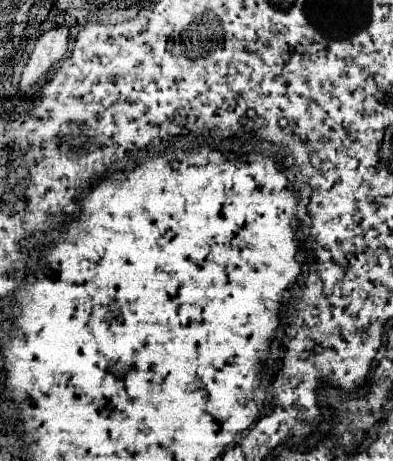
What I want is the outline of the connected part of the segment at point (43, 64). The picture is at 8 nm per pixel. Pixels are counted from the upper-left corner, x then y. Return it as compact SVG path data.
M55 28L55 30L41 34L41 38L37 40L37 44L31 52L27 66L23 68L23 76L21 76L21 84L19 84L19 90L23 94L29 92L31 88L35 88L41 80L45 80L47 74L51 72L53 64L57 64L65 56L67 36L69 36L67 28Z

